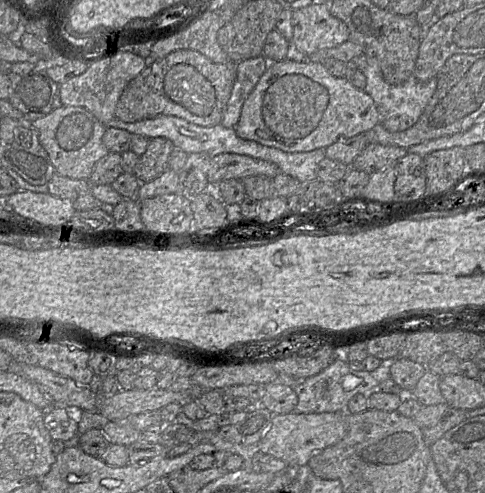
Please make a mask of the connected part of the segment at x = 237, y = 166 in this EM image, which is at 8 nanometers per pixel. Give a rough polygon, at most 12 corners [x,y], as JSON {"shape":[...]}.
{"shape":[[235,153],[209,161],[213,188],[227,179],[274,178],[279,168]]}

